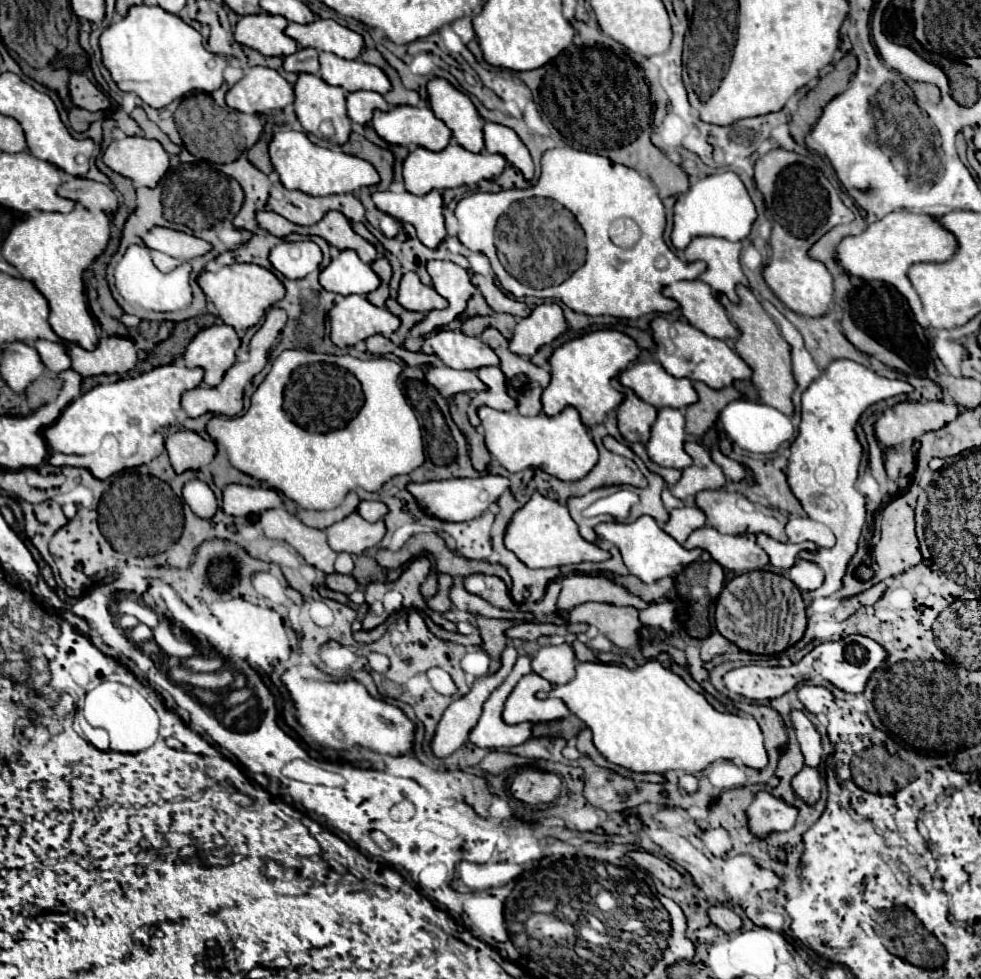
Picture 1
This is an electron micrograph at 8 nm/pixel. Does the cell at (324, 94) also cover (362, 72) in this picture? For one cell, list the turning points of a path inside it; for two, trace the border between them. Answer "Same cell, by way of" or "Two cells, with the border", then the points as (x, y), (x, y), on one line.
Two cells, with the border (320, 75), (321, 79), (323, 79), (325, 83), (343, 88), (346, 92)

